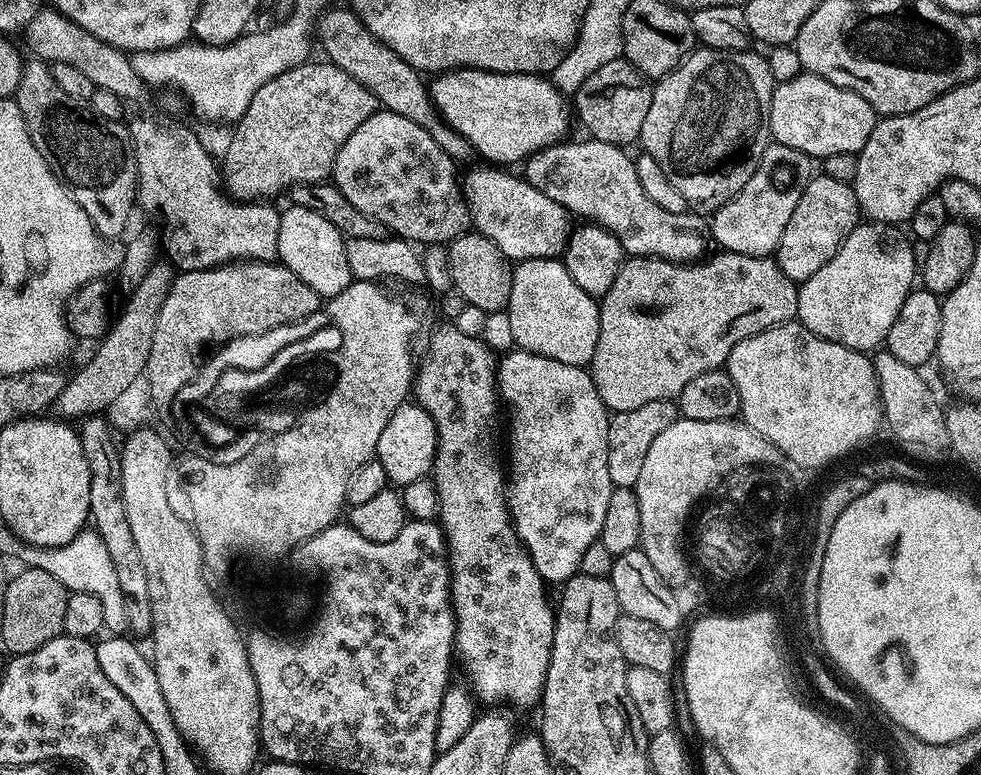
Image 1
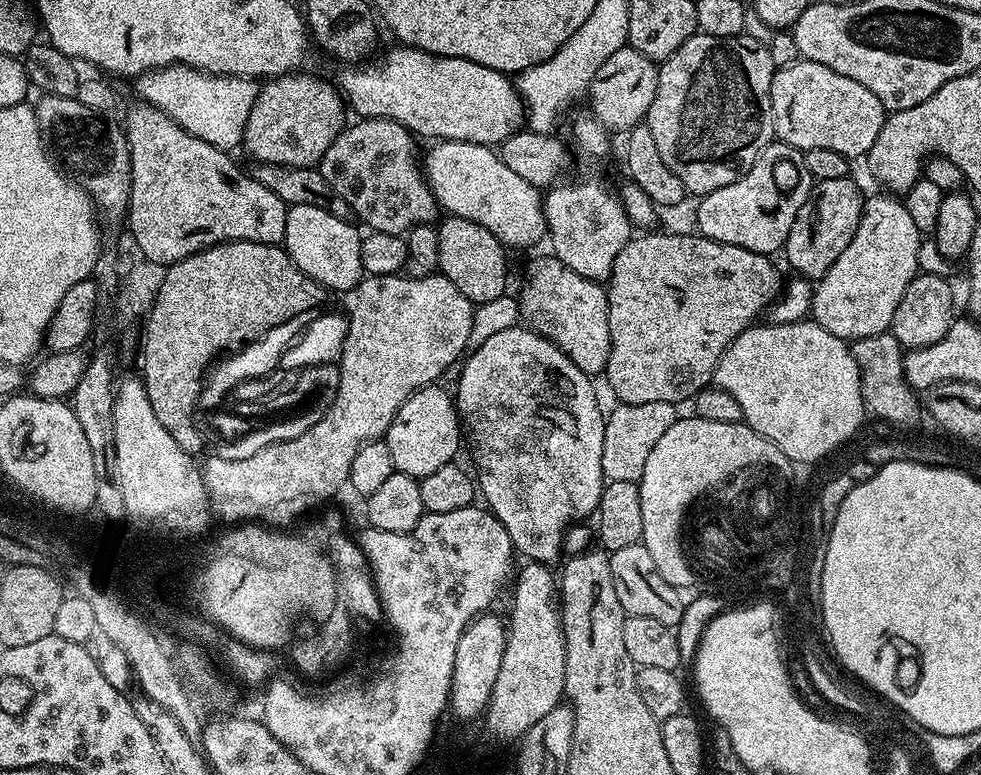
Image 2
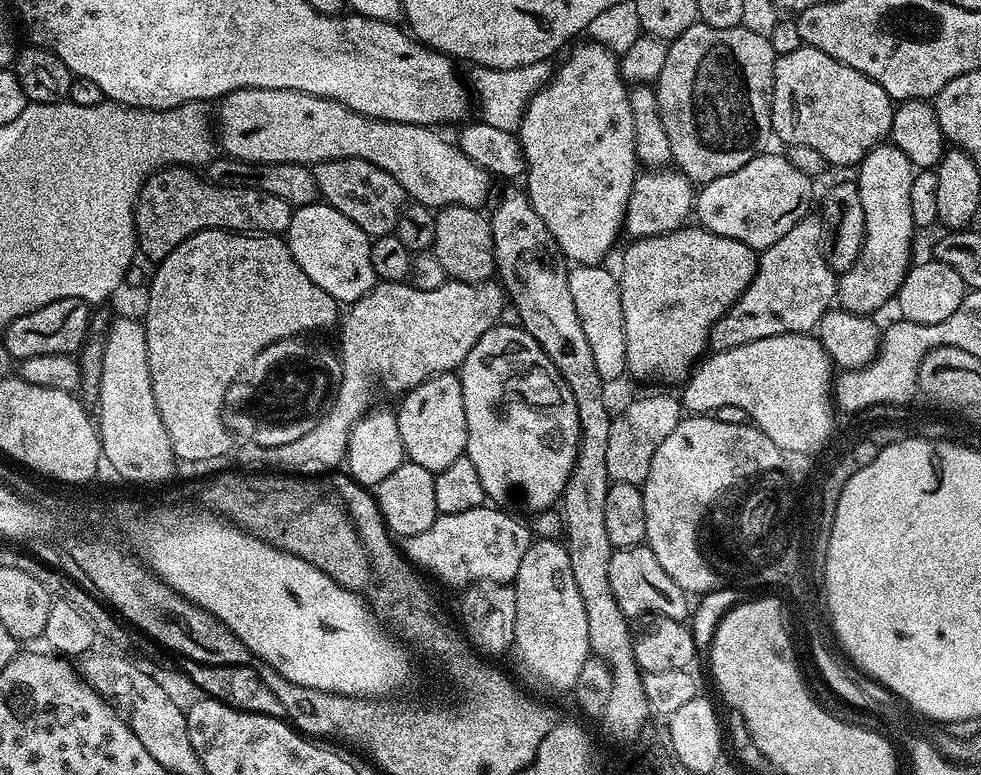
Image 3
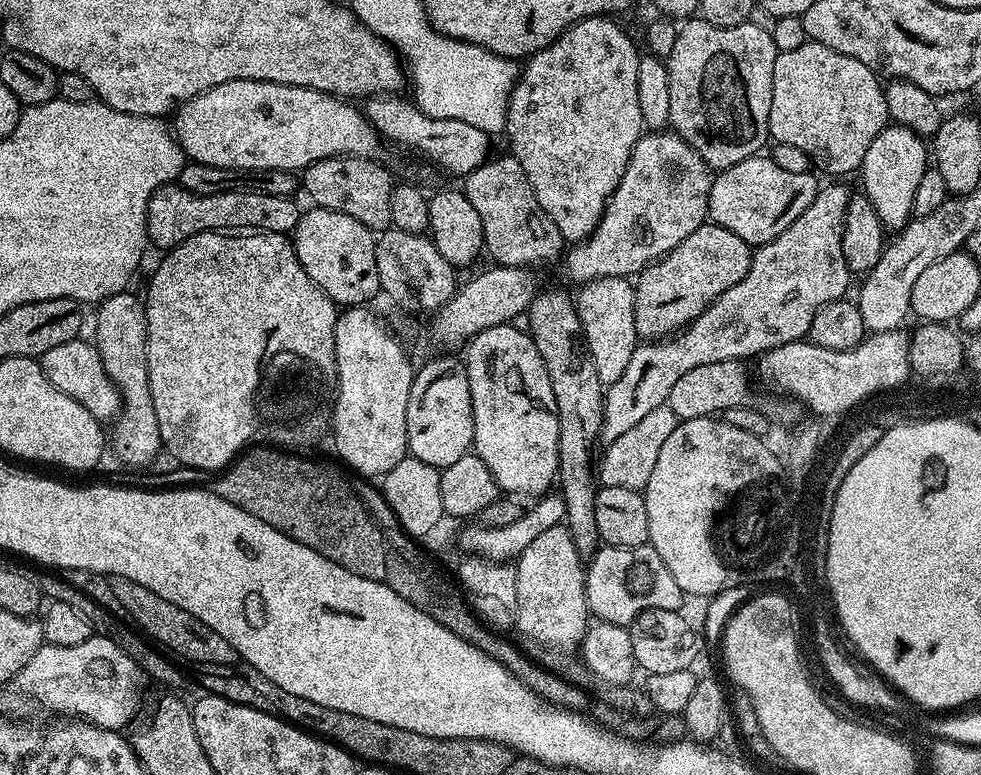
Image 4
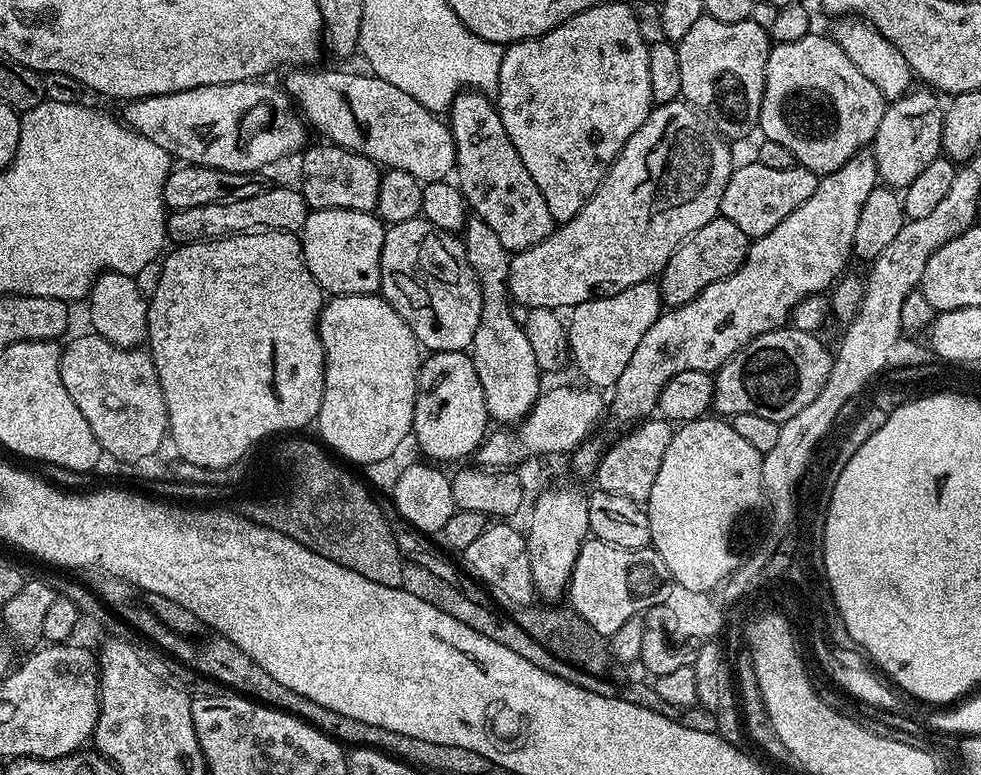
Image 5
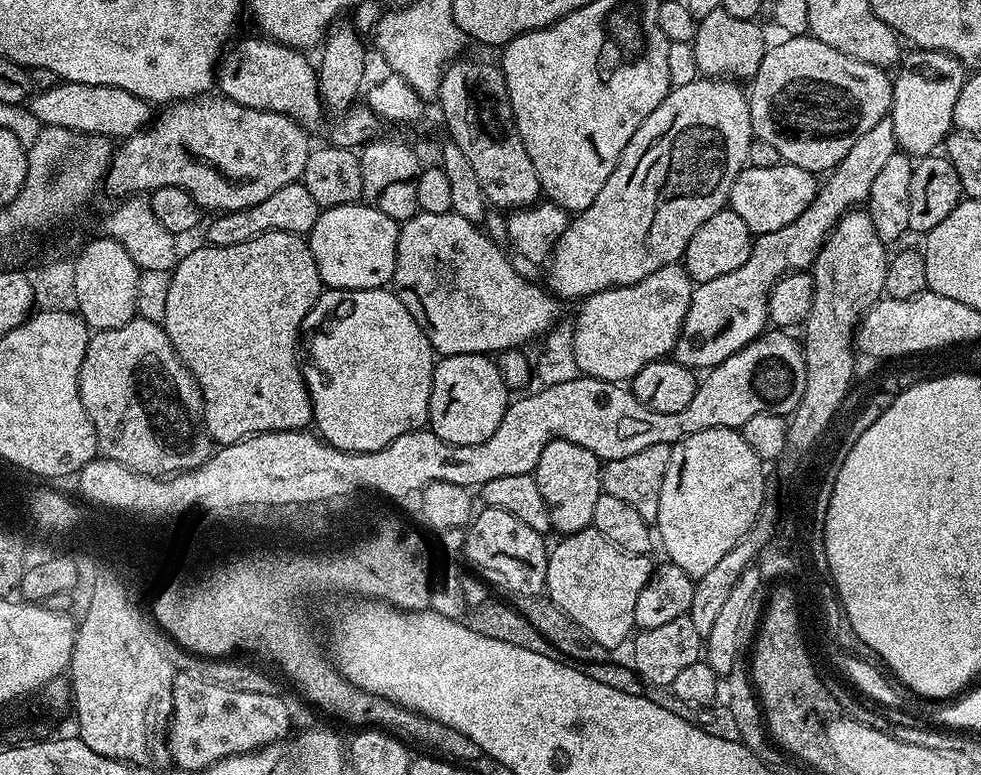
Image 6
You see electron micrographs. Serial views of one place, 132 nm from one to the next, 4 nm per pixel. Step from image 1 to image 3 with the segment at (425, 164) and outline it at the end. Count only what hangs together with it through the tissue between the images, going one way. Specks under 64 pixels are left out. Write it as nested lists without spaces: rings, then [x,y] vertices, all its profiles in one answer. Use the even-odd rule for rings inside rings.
[[[353,158],[350,160],[324,160],[312,168],[312,173],[323,203],[329,204],[331,208],[342,214],[346,214],[346,218],[350,218],[350,222],[354,222],[354,226],[361,228],[369,238],[395,233],[396,219],[399,218],[400,210],[406,204],[406,193],[403,186],[386,170],[374,166],[369,160]]]

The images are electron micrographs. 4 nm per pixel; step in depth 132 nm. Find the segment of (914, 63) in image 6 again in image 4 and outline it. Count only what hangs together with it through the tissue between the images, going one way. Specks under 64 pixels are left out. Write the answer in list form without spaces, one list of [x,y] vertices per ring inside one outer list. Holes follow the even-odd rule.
[[[885,126],[878,138],[870,142],[870,150],[866,150],[866,158],[858,172],[859,175],[864,175],[863,195],[874,206],[885,229],[899,230],[912,220],[914,190],[929,166],[930,148],[925,137],[908,128]]]

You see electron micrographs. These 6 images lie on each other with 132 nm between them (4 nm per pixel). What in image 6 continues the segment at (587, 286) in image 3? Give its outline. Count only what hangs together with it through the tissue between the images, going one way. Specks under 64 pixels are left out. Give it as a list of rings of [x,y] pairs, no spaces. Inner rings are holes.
[[[674,263],[662,270],[654,270],[654,274],[642,278],[642,282],[608,288],[605,292],[587,297],[579,305],[580,313],[574,316],[574,358],[577,359],[581,373],[599,380],[628,382],[638,374],[638,370],[642,370],[642,366],[667,357],[676,347],[686,310],[690,310],[693,287],[694,282],[688,272],[679,263]]]

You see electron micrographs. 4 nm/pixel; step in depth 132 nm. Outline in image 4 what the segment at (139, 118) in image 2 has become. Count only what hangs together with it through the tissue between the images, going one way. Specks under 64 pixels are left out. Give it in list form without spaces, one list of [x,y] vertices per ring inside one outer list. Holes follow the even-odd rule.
[[[165,186],[152,194],[148,201],[148,240],[156,243],[163,250],[171,250],[177,244],[181,244],[187,236],[193,236],[199,232],[211,232],[213,230],[259,230],[261,232],[291,233],[295,229],[296,221],[300,219],[301,209],[296,209],[292,200],[287,200],[282,194],[267,195],[262,191],[250,190],[250,192],[232,192],[224,190],[217,195],[195,195],[181,186]]]

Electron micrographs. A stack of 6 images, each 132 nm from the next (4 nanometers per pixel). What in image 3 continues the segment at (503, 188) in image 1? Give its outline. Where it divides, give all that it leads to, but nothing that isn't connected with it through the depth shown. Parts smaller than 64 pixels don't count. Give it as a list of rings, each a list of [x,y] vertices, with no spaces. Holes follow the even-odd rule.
[[[240,88],[223,97],[220,108],[218,136],[229,157],[257,164],[306,164],[315,166],[324,160],[369,160],[374,166],[386,170],[403,186],[405,193],[415,203],[425,204],[439,210],[450,205],[467,208],[485,207],[488,191],[494,183],[493,177],[482,166],[478,166],[455,143],[443,140],[439,131],[422,124],[403,124],[393,120],[375,120],[350,110],[345,104],[328,100],[324,96],[311,96],[296,92],[293,88]]]

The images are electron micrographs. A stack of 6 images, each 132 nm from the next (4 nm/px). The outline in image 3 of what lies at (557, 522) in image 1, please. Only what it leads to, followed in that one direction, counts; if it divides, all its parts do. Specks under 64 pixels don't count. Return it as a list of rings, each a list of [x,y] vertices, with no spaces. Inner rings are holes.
[[[499,323],[495,328],[486,330],[486,334],[478,338],[478,342],[474,342],[470,354],[466,354],[466,358],[460,363],[458,375],[462,386],[462,406],[466,406],[466,454],[470,462],[474,462],[474,470],[478,470],[478,479],[482,482],[485,497],[500,506],[507,505],[504,504],[507,500],[517,500],[522,507],[532,508],[531,510],[553,507],[564,495],[564,487],[574,470],[574,462],[580,449],[578,406],[574,402],[574,394],[570,394],[570,386],[564,381],[554,362],[550,362],[542,346],[538,346],[538,342],[534,342],[534,338],[530,338],[530,334],[523,328]]]

